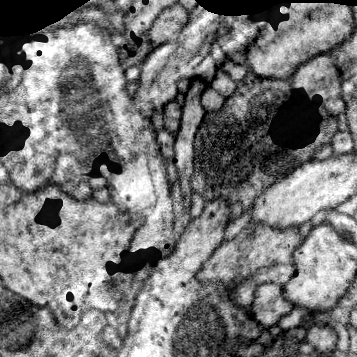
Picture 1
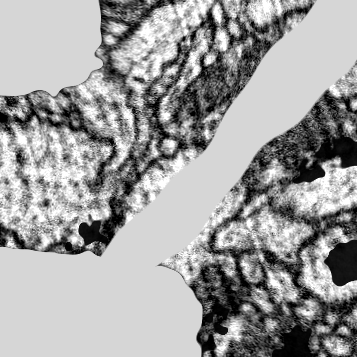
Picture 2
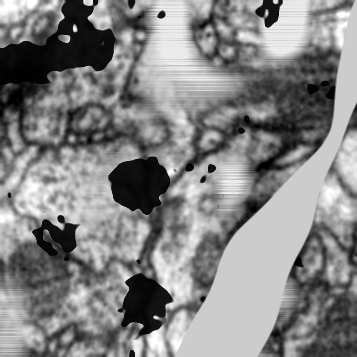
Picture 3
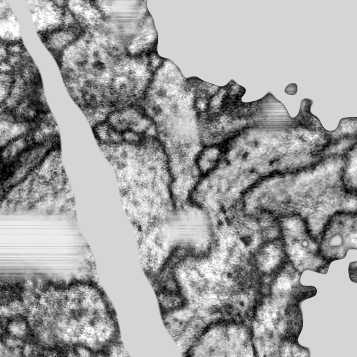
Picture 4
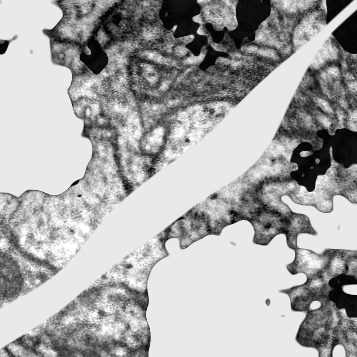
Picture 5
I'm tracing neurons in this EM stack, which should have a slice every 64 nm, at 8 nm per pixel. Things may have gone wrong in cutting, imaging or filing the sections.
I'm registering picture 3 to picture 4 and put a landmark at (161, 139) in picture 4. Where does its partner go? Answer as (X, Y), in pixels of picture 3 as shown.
(130, 129)

